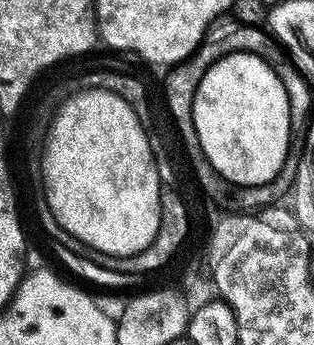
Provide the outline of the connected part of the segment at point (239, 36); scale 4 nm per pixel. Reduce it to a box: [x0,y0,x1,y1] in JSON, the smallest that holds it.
[163,16,278,134]

